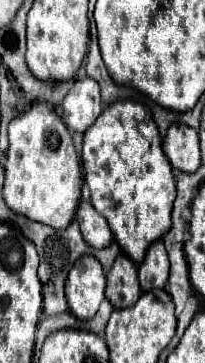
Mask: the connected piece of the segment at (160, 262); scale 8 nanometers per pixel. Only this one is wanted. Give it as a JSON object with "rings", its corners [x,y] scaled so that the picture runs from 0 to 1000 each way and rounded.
{"rings":[[[790,664],[741,669],[741,680],[712,697],[712,713],[673,730],[673,763],[683,763],[683,791],[693,802],[741,802],[741,796],[790,796],[820,774],[820,697],[800,686]]]}

